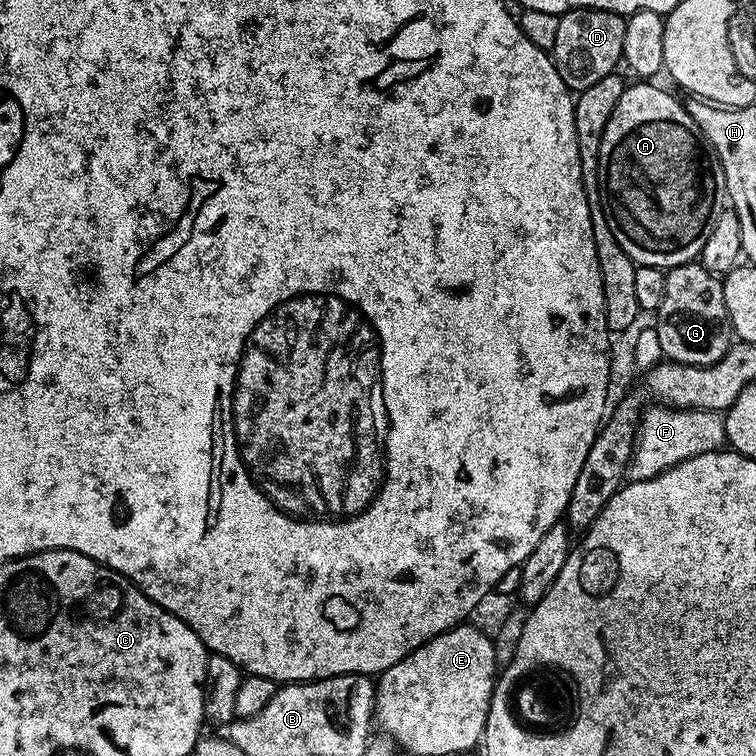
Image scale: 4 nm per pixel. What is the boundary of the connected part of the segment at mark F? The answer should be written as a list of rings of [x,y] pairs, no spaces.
[[[652,406],[640,417],[636,433],[636,446],[626,473],[629,481],[645,480],[662,474],[686,458],[698,454],[714,452],[725,447],[724,417],[718,412],[702,412],[698,408],[673,408],[671,406]]]

